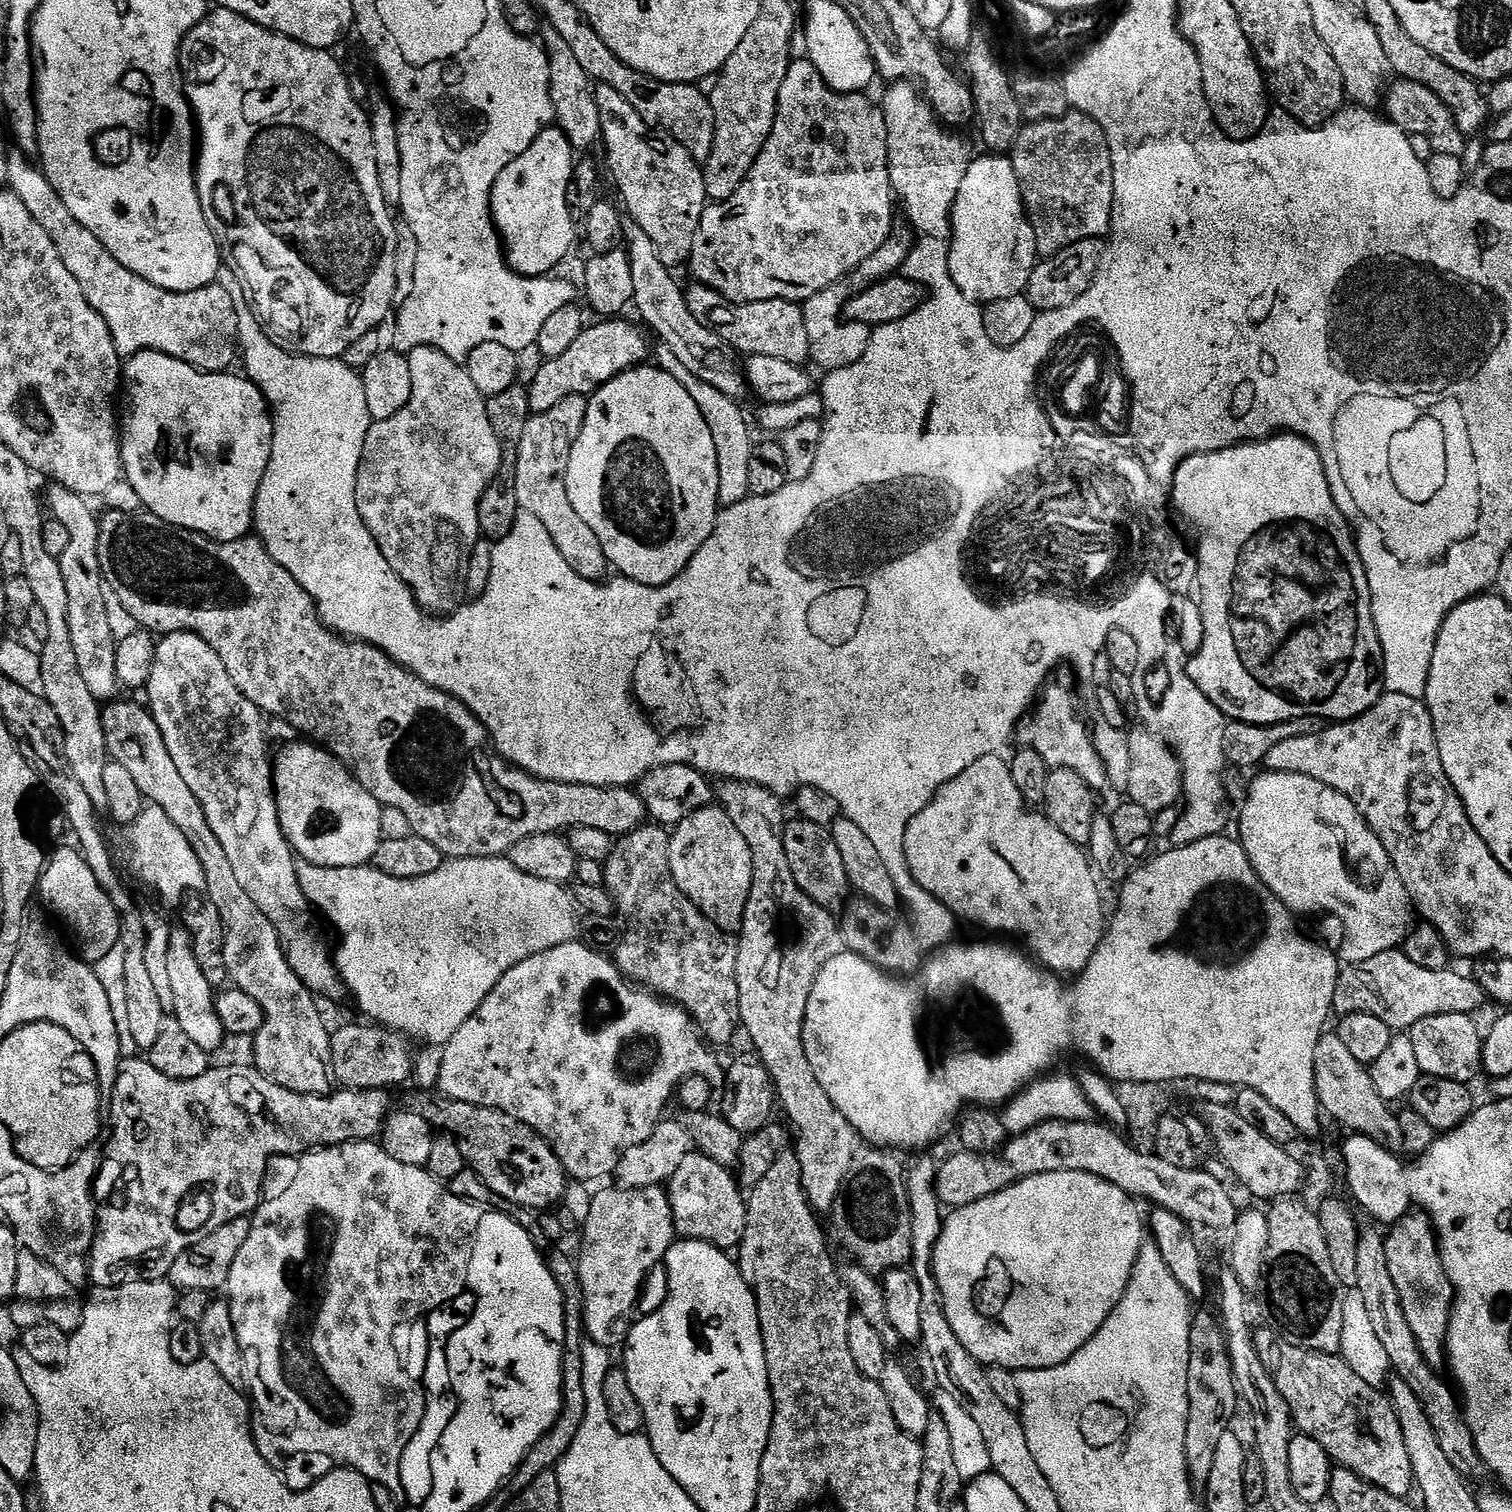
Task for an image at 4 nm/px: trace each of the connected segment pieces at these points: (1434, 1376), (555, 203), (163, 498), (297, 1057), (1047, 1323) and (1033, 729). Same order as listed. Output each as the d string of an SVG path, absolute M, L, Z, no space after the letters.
M1361 1227L1358 1238L1358 1282L1355 1287L1362 1292L1370 1323L1386 1350L1391 1371L1404 1380L1414 1394L1418 1394L1418 1402L1422 1402L1426 1418L1430 1418L1430 1426L1434 1426L1434 1434L1438 1434L1438 1446L1442 1446L1446 1458L1450 1458L1450 1466L1454 1466L1454 1470L1461 1472L1465 1478L1485 1475L1484 1462L1478 1454L1474 1434L1466 1422L1464 1409L1453 1385L1444 1384L1441 1373L1426 1362L1422 1350L1418 1350L1418 1340L1414 1338L1414 1332L1402 1314L1398 1286L1394 1286L1394 1278L1390 1278L1390 1265L1386 1263L1385 1233L1376 1228Z
M550 126L546 130L542 130L542 134L538 134L538 138L534 138L534 142L530 146L530 150L526 150L526 154L518 154L518 158L514 162L510 162L510 166L506 166L506 170L502 170L502 174L498 174L498 182L494 182L492 194L490 197L490 215L492 221L496 224L496 230L500 234L500 243L503 247L508 265L511 266L519 276L547 276L555 273L555 268L563 262L568 256L568 251L572 248L576 236L578 240L578 224L573 220L568 203L566 202L566 194L570 186L570 178L574 167L574 149L572 143L566 138L566 134L558 126Z
M146 350L127 357L122 368L122 392L128 395L128 413L123 413L120 429L120 462L123 479L134 486L141 505L153 512L162 522L185 528L208 536L218 542L234 542L249 535L254 528L256 511L256 495L258 486L262 486L262 474L266 474L266 466L270 466L270 450L274 446L274 426L268 402L260 392L260 387L243 375L232 376L228 372L199 372L194 366L182 362L178 358L170 358L161 352Z
M117 698L103 705L100 717L102 728L106 734L108 743L108 755L118 766L124 767L134 778L138 790L155 807L161 808L186 834L187 840L192 846L192 853L200 862L202 871L202 884L208 887L207 899L218 906L218 914L222 914L224 923L224 951L228 979L235 987L241 988L250 998L254 998L264 1010L264 1021L254 1035L256 1041L256 1060L254 1066L266 1078L270 1078L278 1086L282 1086L291 1092L297 1092L303 1096L331 1096L337 1091L338 1085L334 1074L334 1058L332 1057L332 1032L324 1025L324 1016L320 1013L317 997L303 982L294 974L294 970L288 961L288 953L284 951L284 943L280 941L280 935L275 926L258 910L254 898L246 894L245 888L238 883L234 874L234 866L230 866L230 858L226 858L226 850L222 848L222 842L218 840L218 834L210 828L210 822L206 820L206 810L202 810L202 802L194 798L194 790L190 790L177 763L170 756L170 750L166 748L166 738L162 730L158 730L158 722L154 722L152 713L143 703L135 704L132 700Z
M1055 1172L1054 1174L1034 1174L1025 1180L1017 1180L998 1194L990 1194L978 1202L970 1202L970 1206L962 1206L949 1211L944 1218L942 1234L936 1240L932 1273L938 1282L938 1290L942 1294L950 1330L954 1330L958 1342L962 1342L962 1346L970 1350L970 1354L978 1363L988 1368L1006 1368L1016 1372L1058 1366L1074 1354L1078 1354L1078 1350L1082 1350L1082 1346L1086 1346L1086 1342L1090 1342L1090 1338L1094 1338L1094 1334L1102 1330L1102 1322L1110 1318L1114 1306L1118 1306L1118 1302L1122 1302L1122 1294L1126 1294L1126 1286L1130 1282L1134 1262L1138 1258L1140 1247L1146 1242L1146 1220L1145 1217L1144 1220L1140 1217L1136 1204L1137 1201L1127 1196L1122 1190L1118 1190L1118 1186L1094 1174Z
M1060 670L1054 676L1056 684L1045 683L1034 707L1016 728L1014 740L1019 747L1029 748L1034 750L1034 754L1039 754L1049 769L1074 770L1086 781L1086 786L1094 790L1107 789L1109 782L1106 766L1096 749L1093 729L1089 725L1087 728L1080 717L1080 708L1076 705L1075 694L1072 693L1071 679L1073 680L1073 677L1067 671Z

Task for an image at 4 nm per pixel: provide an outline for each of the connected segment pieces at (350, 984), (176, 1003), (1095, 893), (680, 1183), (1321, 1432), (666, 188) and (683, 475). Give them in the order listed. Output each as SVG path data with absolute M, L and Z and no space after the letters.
M487 856L486 858L466 858L465 860L449 859L441 868L434 870L434 874L426 874L422 878L403 880L390 878L390 874L382 874L374 866L363 868L319 868L313 864L301 863L300 885L313 909L324 911L324 916L340 931L344 941L334 952L336 969L344 982L345 989L356 999L356 1004L365 1012L369 1021L377 1025L390 1028L394 1032L403 1032L413 1041L425 1040L428 1044L443 1046L447 1044L458 1030L462 1030L464 1023L482 1006L482 1002L498 986L498 982L518 962L526 962L526 958L534 958L534 954L542 954L542 950L550 950L554 946L571 944L576 936L576 912L578 905L573 893L563 884L542 882L542 878L530 878L530 874L522 874L512 865L511 859L504 856Z
M183 926L173 927L168 943L166 954L166 967L170 974L170 1008L176 1011L176 1020L179 1031L185 1032L197 1046L202 1046L209 1054L216 1054L216 1051L224 1044L226 1031L222 1026L222 1018L218 1018L216 1009L217 993L210 982L206 980L200 960L192 945L192 939L187 929Z
M997 754L978 758L974 766L966 766L966 770L958 774L958 778L942 785L929 804L918 814L914 814L910 826L906 826L906 862L910 866L910 874L918 882L918 886L922 886L922 890L930 890L930 894L941 900L961 921L969 920L970 923L977 924L980 928L989 928L992 932L1021 936L1028 943L1027 951L1031 953L1036 963L1044 965L1048 971L1057 974L1068 974L1064 972L1079 974L1084 971L1084 967L1096 953L1096 947L1104 939L1106 931L1104 904L1100 901L1100 888L1096 885L1097 873L1087 851L1081 845L1070 842L1070 838L1066 838L1066 834L1062 834L1062 830L1058 830L1058 826L1054 826L1054 822L1050 822L1047 816L1039 811L1030 810L1014 782L1009 761L1005 757L1003 760L1002 757L1003 755Z
M695 1150L689 1152L686 1158L682 1158L682 1166L678 1166L678 1170L674 1170L671 1180L666 1185L666 1191L677 1237L685 1240L701 1240L725 1250L735 1249L743 1240L748 1221L745 1193L740 1193L742 1188L737 1177L729 1169L718 1166L718 1162L714 1162L714 1158L704 1156Z
M1279 1332L1255 1333L1258 1346L1258 1358L1262 1358L1262 1366L1274 1378L1274 1386L1278 1386L1278 1394L1286 1398L1292 1411L1295 1427L1303 1435L1314 1438L1326 1450L1326 1454L1339 1467L1349 1468L1366 1482L1378 1486L1395 1496L1407 1497L1408 1491L1413 1491L1414 1477L1410 1466L1410 1454L1406 1454L1406 1438L1402 1438L1402 1426L1392 1409L1391 1399L1380 1388L1367 1385L1358 1378L1350 1366L1339 1354L1331 1356L1325 1352L1306 1350L1302 1346L1294 1346L1280 1337Z
M597 83L595 89L598 114L602 122L602 148L608 151L608 168L616 179L616 188L620 191L621 198L624 199L623 207L626 212L628 207L627 215L638 222L642 230L646 230L664 265L673 270L679 269L679 264L687 265L692 259L694 238L708 200L701 165L675 138L652 129L638 114L638 110L634 110L634 106L630 106L630 102L626 102L626 98L618 94L618 90L601 83Z
M637 366L629 372L622 373L588 397L586 422L582 422L582 430L570 450L570 466L566 470L566 490L582 522L586 522L586 526L590 526L594 534L598 534L598 542L602 542L602 550L609 565L628 580L642 582L642 586L657 588L678 578L678 574L686 570L690 558L698 554L702 542L706 542L706 538L710 538L710 534L716 528L716 514L721 503L718 498L718 450L714 450L714 438L710 434L710 426L706 426L706 418L702 418L702 410L698 410L698 402L690 398L686 386L682 386L682 382L678 382L669 372L659 366L648 367Z

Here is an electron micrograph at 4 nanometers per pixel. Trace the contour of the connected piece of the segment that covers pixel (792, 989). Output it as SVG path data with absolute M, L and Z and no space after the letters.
M720 780L715 785L714 796L722 805L730 822L738 826L742 838L746 838L746 846L750 846L752 855L752 885L744 911L744 922L738 932L740 949L736 977L740 995L740 1023L743 1031L745 1033L748 1031L748 1036L756 1047L753 1048L755 1055L760 1057L760 1062L772 1075L779 1107L782 1112L784 1108L785 1114L788 1115L787 1123L794 1129L794 1151L802 1170L802 1186L808 1196L808 1202L817 1213L828 1214L831 1213L834 1202L842 1190L842 1178L846 1170L850 1170L850 1162L858 1147L856 1141L858 1134L850 1126L850 1122L846 1122L838 1106L830 1102L830 1094L822 1090L822 1082L814 1078L810 1058L806 1058L802 1030L806 1002L814 990L816 979L820 977L826 961L844 948L840 937L840 925L837 917L835 915L832 917L833 913L829 909L815 904L794 882L794 874L790 874L790 861L786 859L784 845L785 801L775 796L768 788L741 780Z

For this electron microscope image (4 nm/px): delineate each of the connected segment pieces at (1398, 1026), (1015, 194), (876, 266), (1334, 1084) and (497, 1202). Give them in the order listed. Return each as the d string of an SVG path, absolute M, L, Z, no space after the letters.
M1403 950L1374 954L1366 962L1344 964L1334 990L1333 1013L1337 1017L1355 1012L1374 1014L1374 1018L1382 1018L1393 1030L1411 1030L1422 1018L1438 1014L1472 1016L1486 1003L1485 992L1471 975L1452 971L1451 967L1426 970L1426 966L1410 962Z
M1004 154L983 155L973 159L958 189L946 257L954 286L981 306L998 302L998 298L1021 295L1038 263L1034 226L1024 210L1018 174L1014 174L1011 159Z
M904 222L893 223L892 233L888 235L886 242L878 246L878 250L874 250L874 254L870 254L866 262L862 262L852 271L846 282L832 284L826 290L814 294L809 300L803 301L806 335L810 340L810 360L813 365L816 363L818 367L824 368L823 370L845 368L858 362L858 358L866 354L866 346L870 346L872 329L866 324L845 320L844 308L854 293L863 292L870 285L878 284L882 280L887 280L889 276L897 275L903 269L913 243L914 233L911 227Z
M1325 1034L1320 1037L1318 1050L1314 1050L1314 1078L1316 1079L1316 1096L1321 1109L1328 1112L1349 1133L1365 1136L1378 1142L1384 1148L1403 1149L1402 1128L1397 1113L1391 1112L1389 1105L1374 1090L1371 1071L1342 1042L1338 1034Z
M465 1170L462 1174L458 1174L458 1178L447 1181L446 1186L458 1198L468 1200L472 1204L478 1204L482 1208L487 1208L490 1212L509 1216L514 1222L518 1222L518 1226L522 1226L530 1233L537 1248L541 1250L552 1248L549 1252L546 1252L548 1269L554 1274L554 1282L558 1282L558 1290L564 1299L562 1402L560 1403L560 1413L556 1421L552 1423L551 1430L542 1438L538 1438L536 1445L524 1455L522 1465L524 1477L522 1480L524 1484L529 1484L534 1482L534 1478L538 1478L538 1474L551 1472L559 1465L560 1460L566 1454L566 1450L570 1450L570 1446L574 1446L574 1438L578 1438L578 1429L582 1426L582 1418L586 1418L586 1386L582 1386L582 1346L586 1339L586 1333L584 1331L584 1295L582 1294L580 1270L577 1261L573 1257L571 1260L560 1249L560 1246L553 1246L553 1240L546 1238L546 1234L542 1231L540 1216L533 1209L518 1206L514 1202L502 1198L502 1194L494 1194L494 1190L490 1190L490 1186L486 1186L486 1182L482 1182L482 1178L478 1178L476 1172Z

